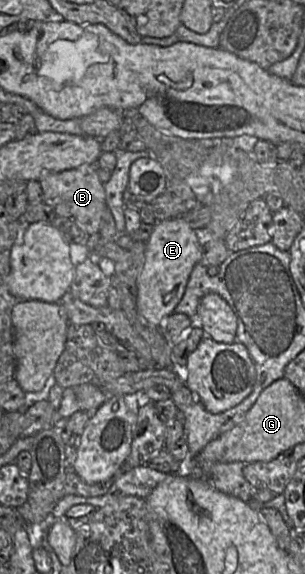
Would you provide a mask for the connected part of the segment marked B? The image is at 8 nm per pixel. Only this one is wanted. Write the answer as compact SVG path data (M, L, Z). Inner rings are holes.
M97 162L77 168L45 174L39 181L43 190L43 203L50 206L57 216L74 220L87 235L99 233L106 205L104 184L96 169Z

